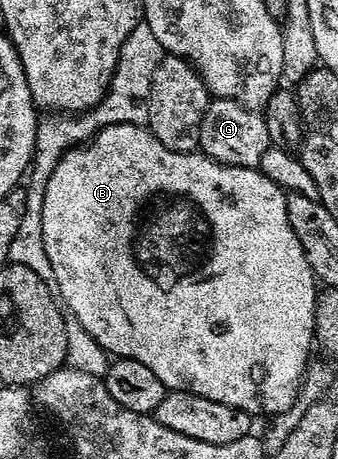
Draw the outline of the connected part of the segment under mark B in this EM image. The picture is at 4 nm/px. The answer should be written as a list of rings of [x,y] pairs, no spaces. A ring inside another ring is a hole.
[[[110,124],[106,128],[102,128],[87,142],[64,151],[63,156],[60,157],[58,164],[54,168],[54,172],[50,172],[50,180],[44,189],[44,199],[42,200],[42,244],[46,244],[46,256],[50,259],[50,268],[54,268],[55,293],[58,295],[59,301],[66,307],[67,313],[78,324],[82,324],[82,328],[86,328],[86,332],[90,332],[90,336],[94,336],[94,340],[103,350],[107,350],[109,355],[116,358],[129,358],[130,360],[138,360],[138,364],[146,364],[146,368],[150,368],[150,372],[154,372],[154,376],[158,376],[158,380],[162,380],[162,384],[168,390],[189,390],[198,396],[206,396],[206,400],[218,400],[218,404],[226,404],[229,408],[245,410],[253,416],[259,416],[259,414],[264,414],[263,416],[281,414],[289,410],[296,402],[296,397],[300,391],[300,382],[304,379],[304,370],[308,367],[308,363],[313,357],[312,350],[314,351],[314,339],[316,336],[316,300],[318,297],[318,279],[312,273],[310,264],[306,260],[304,245],[298,240],[294,228],[290,228],[290,220],[286,212],[287,203],[288,194],[286,191],[274,180],[268,179],[259,168],[227,166],[221,162],[215,162],[213,158],[208,158],[202,152],[178,152],[177,150],[171,150],[166,148],[166,144],[162,144],[162,140],[158,140],[152,135],[147,125]]]

